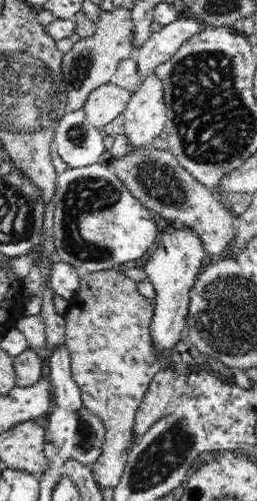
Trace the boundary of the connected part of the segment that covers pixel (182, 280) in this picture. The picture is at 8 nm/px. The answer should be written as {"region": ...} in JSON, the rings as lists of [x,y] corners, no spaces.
{"region":[[[176,225],[159,235],[157,246],[151,250],[151,256],[143,267],[147,280],[155,287],[153,300],[154,314],[151,322],[151,338],[156,350],[162,354],[181,338],[186,326],[188,306],[190,304],[189,292],[195,286],[196,279],[203,270],[203,262],[207,258],[207,251],[203,247],[201,237],[193,227]]]}

